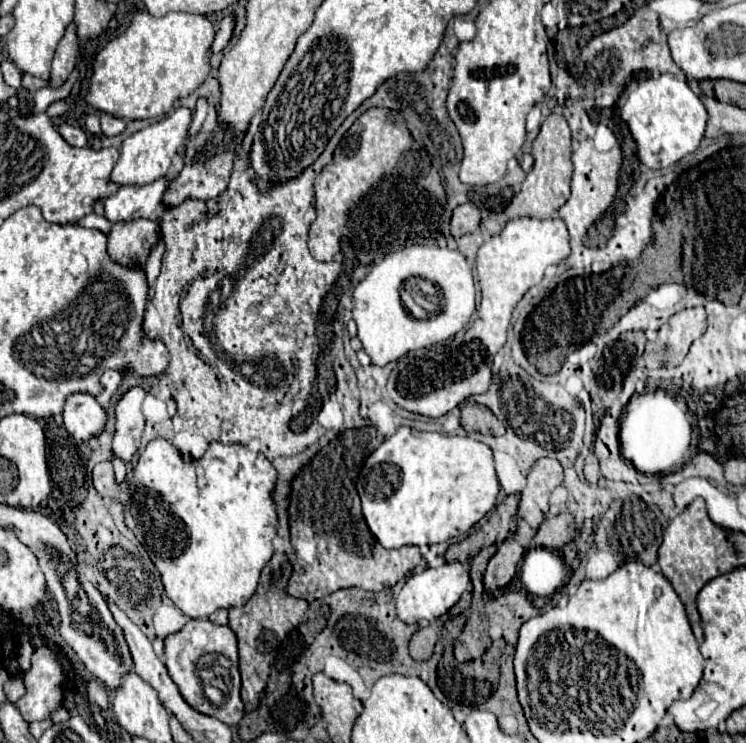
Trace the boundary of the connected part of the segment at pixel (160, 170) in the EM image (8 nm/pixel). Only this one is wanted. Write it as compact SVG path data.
M177 108L167 118L163 118L159 122L135 132L133 136L125 138L123 146L121 146L121 156L115 164L109 180L113 184L119 184L119 186L147 186L147 184L163 178L167 174L167 168L171 166L173 156L185 144L189 122L191 122L191 110Z

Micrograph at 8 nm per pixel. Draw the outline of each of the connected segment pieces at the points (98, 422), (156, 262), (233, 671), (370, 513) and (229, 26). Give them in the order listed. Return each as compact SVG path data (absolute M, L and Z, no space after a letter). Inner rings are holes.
M71 394L65 400L63 424L75 440L87 440L103 430L107 422L105 410L91 394Z
M163 242L153 248L153 252L149 254L149 260L145 264L145 276L147 276L147 284L153 286L157 276L159 276L159 268L161 268L161 256L163 256Z
M209 618L189 620L179 632L165 638L167 670L179 686L187 704L195 710L215 716L225 724L237 724L243 718L243 702L239 696L241 680L237 670L237 636L229 626L211 622Z
M401 426L393 436L365 460L357 478L357 492L369 530L383 548L401 548L407 544L425 546L441 544L453 536L467 532L495 504L499 482L493 468L491 448L467 436L449 436L441 432L421 432Z
M233 14L223 16L223 20L221 20L221 24L219 24L219 32L217 32L217 36L215 36L215 42L213 42L211 50L213 50L213 52L221 52L221 50L229 44L229 40L231 40L231 36L233 36L233 30L235 30L235 16L233 16Z

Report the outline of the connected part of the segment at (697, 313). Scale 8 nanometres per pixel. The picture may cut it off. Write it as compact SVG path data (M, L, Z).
M695 306L695 308L681 310L675 316L671 316L669 326L671 326L671 332L669 332L669 340L667 340L667 364L675 366L675 364L683 362L693 340L697 340L705 334L705 330L707 330L705 308Z

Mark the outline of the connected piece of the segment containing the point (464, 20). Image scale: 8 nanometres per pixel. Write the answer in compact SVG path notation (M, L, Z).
M455 16L453 18L453 30L455 30L455 36L459 38L459 42L471 40L475 36L475 24L469 16Z

